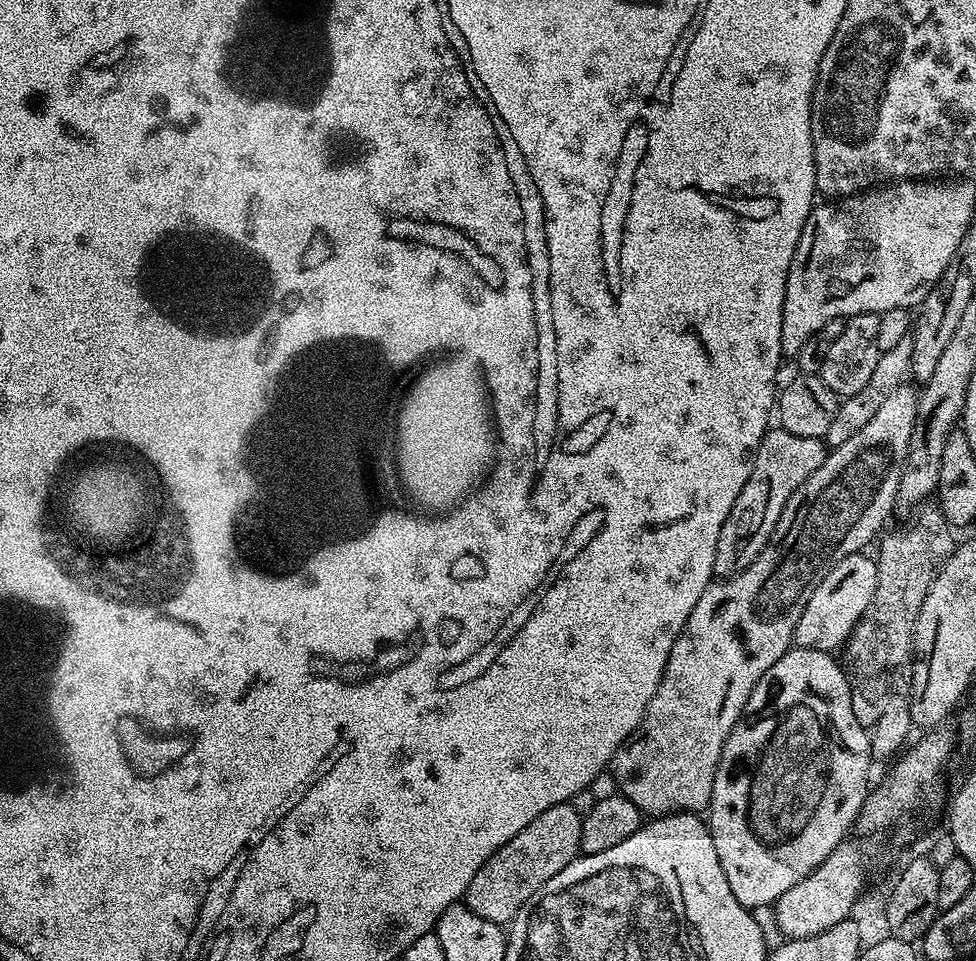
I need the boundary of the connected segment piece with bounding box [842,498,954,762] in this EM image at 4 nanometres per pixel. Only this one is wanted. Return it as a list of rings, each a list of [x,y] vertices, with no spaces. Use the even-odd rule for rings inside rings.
[[[929,498],[924,503],[917,504],[909,516],[912,517],[901,528],[889,527],[879,537],[880,553],[875,553],[874,556],[876,562],[874,598],[870,598],[870,606],[866,606],[862,618],[858,618],[854,630],[842,645],[842,653],[844,652],[842,667],[844,675],[848,677],[848,685],[852,688],[854,718],[858,718],[862,730],[866,730],[872,759],[876,762],[888,759],[891,761],[909,743],[908,735],[914,732],[910,706],[912,705],[912,662],[916,619],[922,610],[922,602],[926,602],[926,594],[934,578],[939,574],[941,566],[950,558],[954,547],[954,539],[952,540],[954,529],[946,522],[935,499]]]

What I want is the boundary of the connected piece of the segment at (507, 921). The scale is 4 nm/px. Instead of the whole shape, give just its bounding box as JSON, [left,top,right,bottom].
[463,802,582,926]

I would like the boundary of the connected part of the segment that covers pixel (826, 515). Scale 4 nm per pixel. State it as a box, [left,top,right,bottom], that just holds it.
[610,382,918,817]

